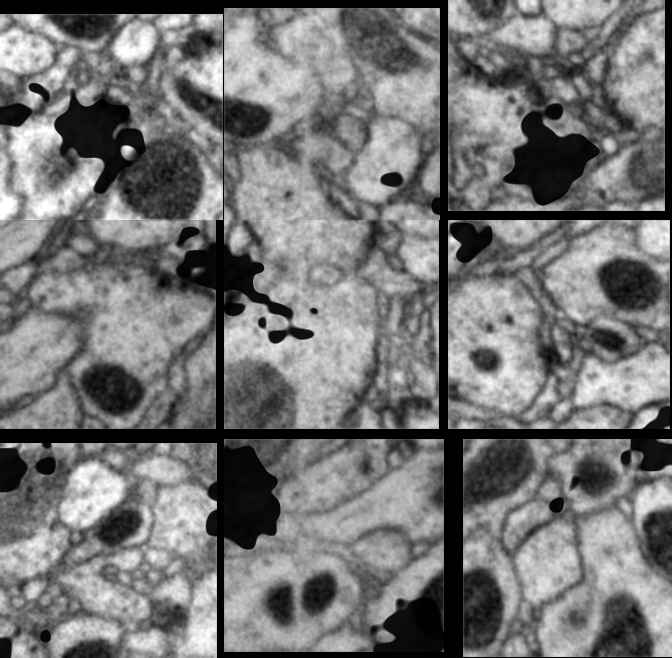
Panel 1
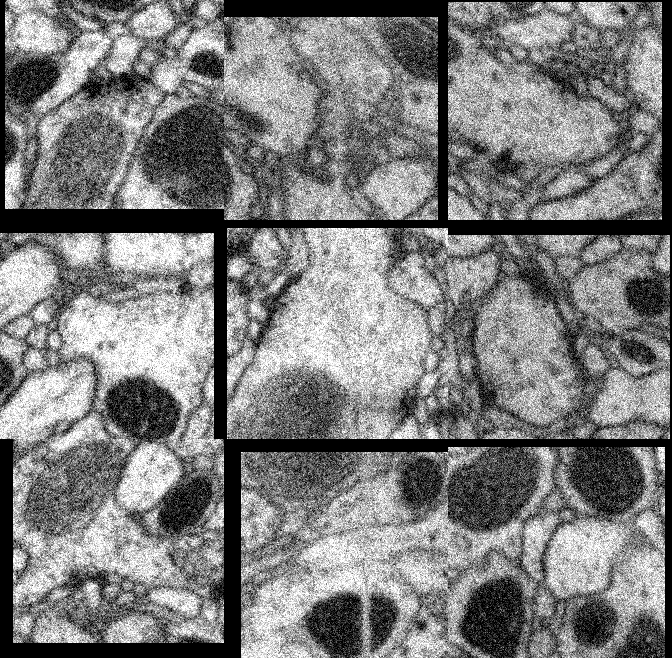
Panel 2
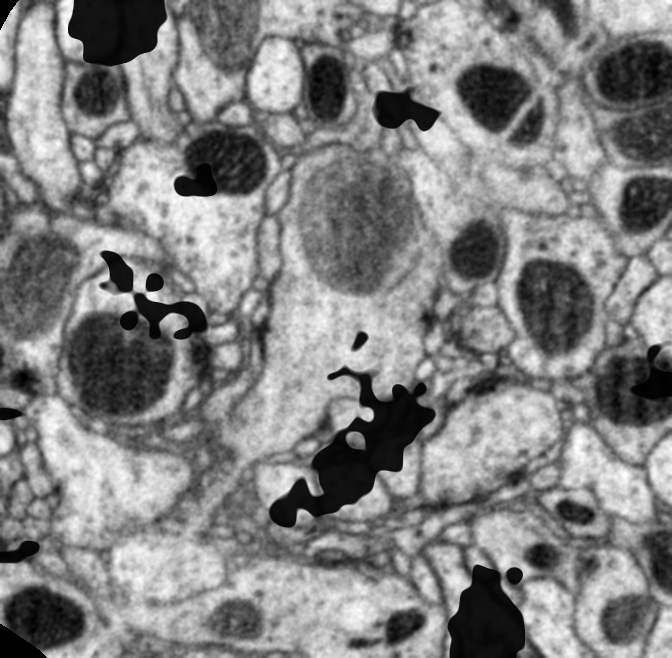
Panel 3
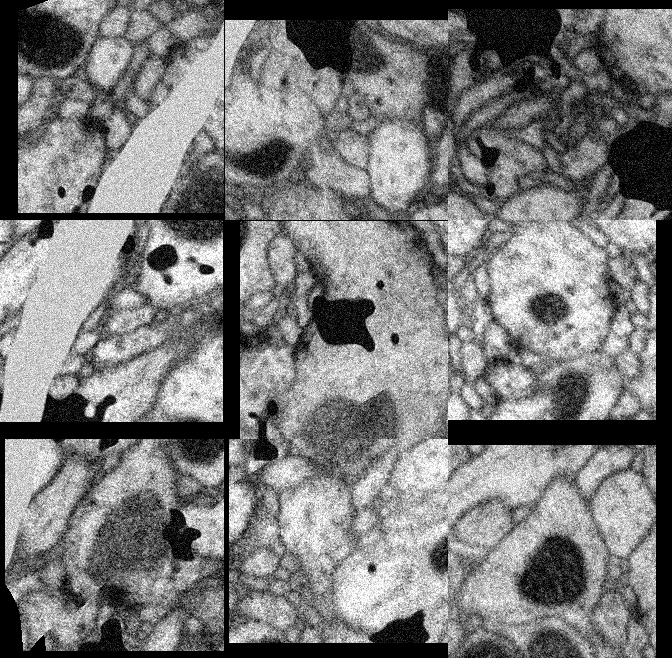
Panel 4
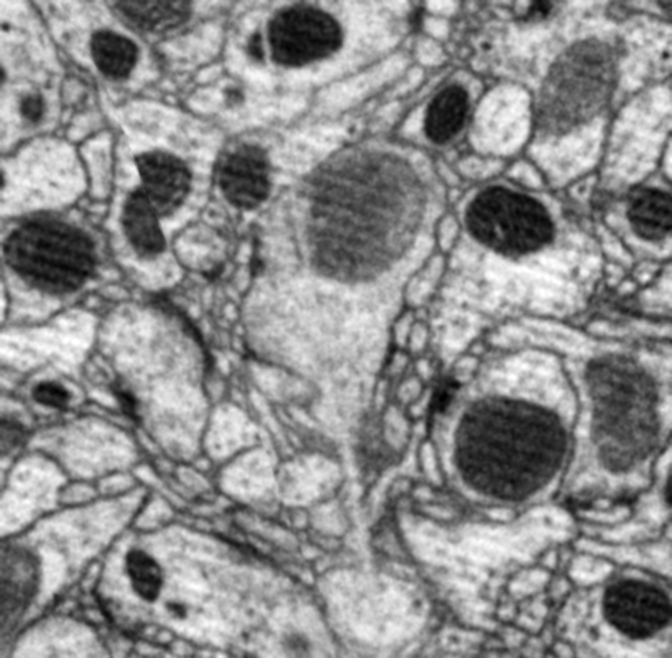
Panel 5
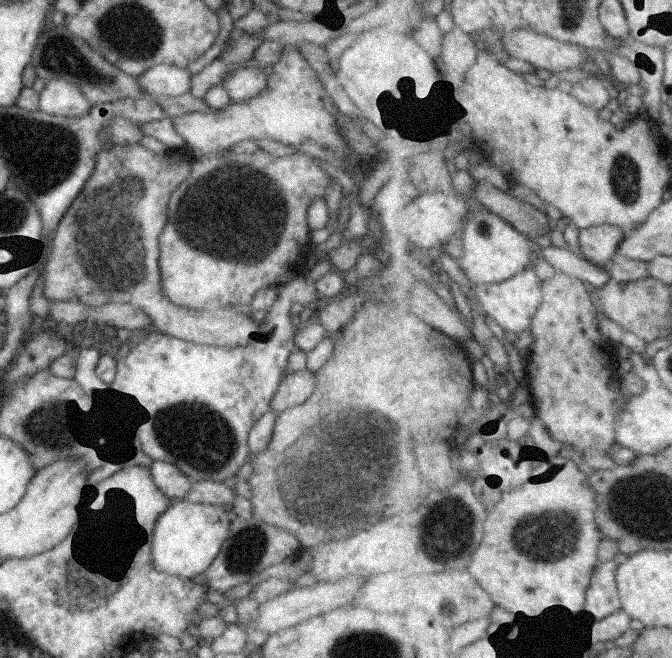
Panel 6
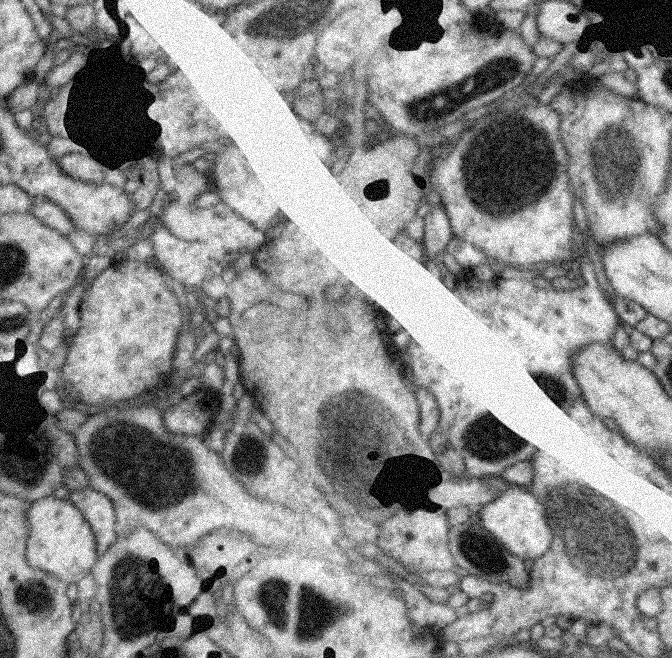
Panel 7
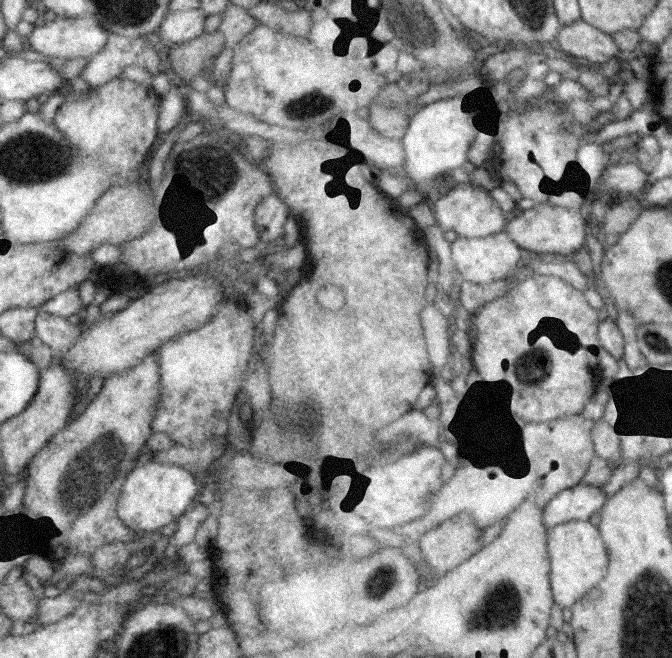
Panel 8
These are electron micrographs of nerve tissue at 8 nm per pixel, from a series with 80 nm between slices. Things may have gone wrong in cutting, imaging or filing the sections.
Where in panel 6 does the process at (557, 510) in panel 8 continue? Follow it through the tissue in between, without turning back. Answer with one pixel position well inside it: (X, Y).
(603, 598)

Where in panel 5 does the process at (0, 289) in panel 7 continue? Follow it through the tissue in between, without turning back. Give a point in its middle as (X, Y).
(87, 447)

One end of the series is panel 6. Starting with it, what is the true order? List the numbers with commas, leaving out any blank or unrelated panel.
6, 5, 3, 2, 7, 1, 4, 8

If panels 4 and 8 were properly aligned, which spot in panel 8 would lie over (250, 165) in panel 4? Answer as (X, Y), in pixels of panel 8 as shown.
(276, 110)

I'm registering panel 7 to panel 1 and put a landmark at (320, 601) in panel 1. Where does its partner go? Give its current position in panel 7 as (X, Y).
(270, 602)

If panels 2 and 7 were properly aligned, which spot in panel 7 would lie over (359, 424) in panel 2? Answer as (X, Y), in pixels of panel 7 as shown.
(306, 431)

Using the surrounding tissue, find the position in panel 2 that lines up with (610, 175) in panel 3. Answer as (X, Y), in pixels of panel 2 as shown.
(449, 629)

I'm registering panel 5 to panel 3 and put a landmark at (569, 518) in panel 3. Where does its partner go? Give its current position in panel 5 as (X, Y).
(47, 401)

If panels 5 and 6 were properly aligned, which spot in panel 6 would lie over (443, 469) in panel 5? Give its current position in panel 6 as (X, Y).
(305, 204)

